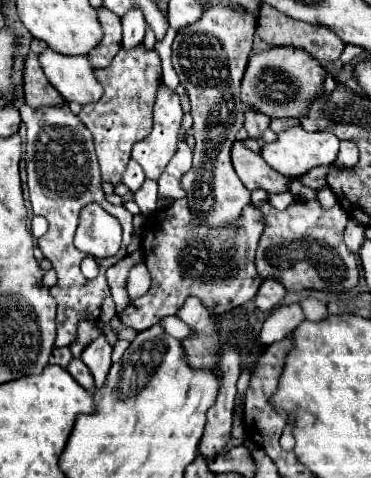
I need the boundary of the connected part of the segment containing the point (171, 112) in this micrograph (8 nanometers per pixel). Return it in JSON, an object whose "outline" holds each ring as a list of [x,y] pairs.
{"outline":[[[161,83],[155,97],[153,131],[143,141],[137,141],[131,152],[131,157],[139,161],[146,178],[157,180],[175,155],[181,119],[183,111],[179,95]]]}

